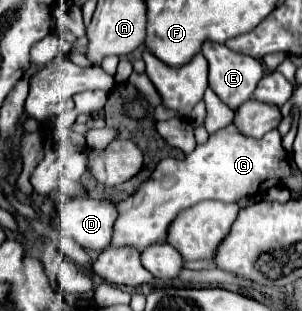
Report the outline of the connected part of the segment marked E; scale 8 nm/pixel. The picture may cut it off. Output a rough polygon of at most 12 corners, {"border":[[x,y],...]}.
{"border":[[203,44],[213,92],[237,110],[253,98],[263,62]]}

